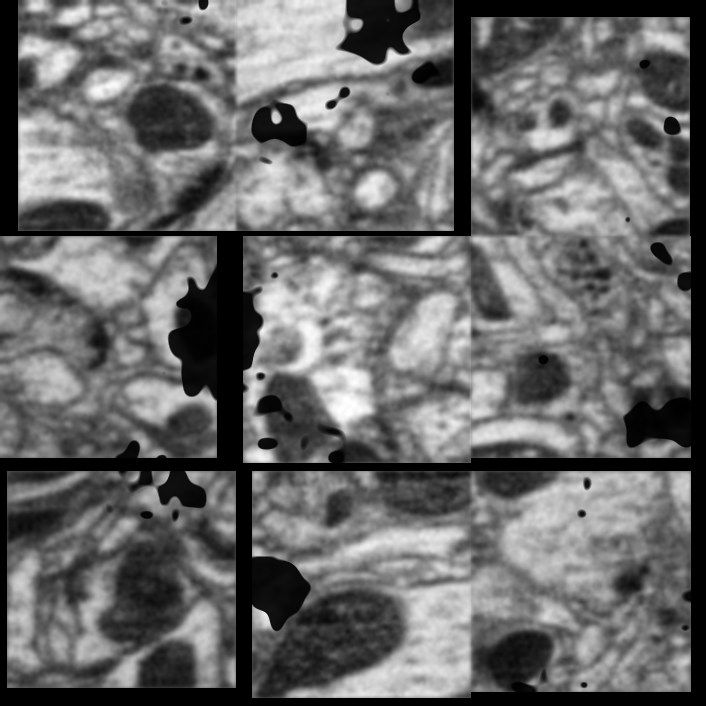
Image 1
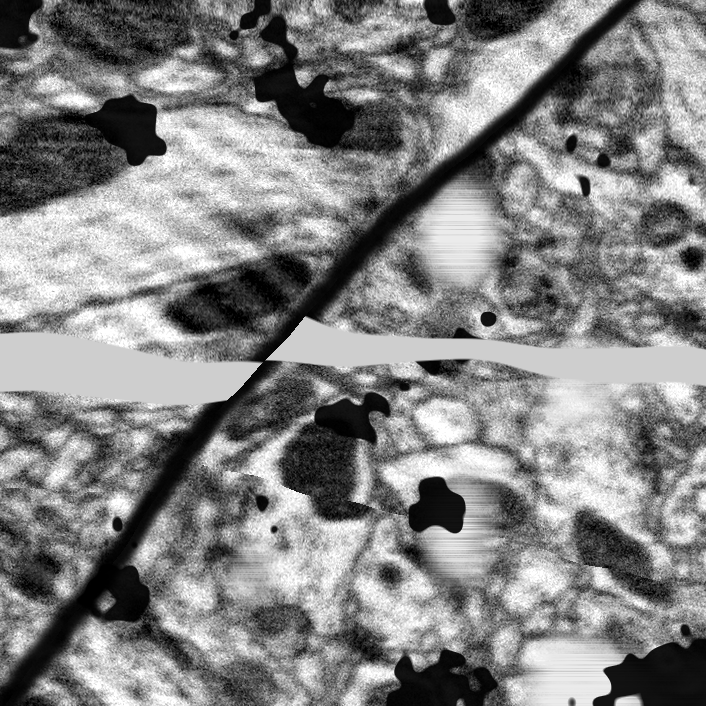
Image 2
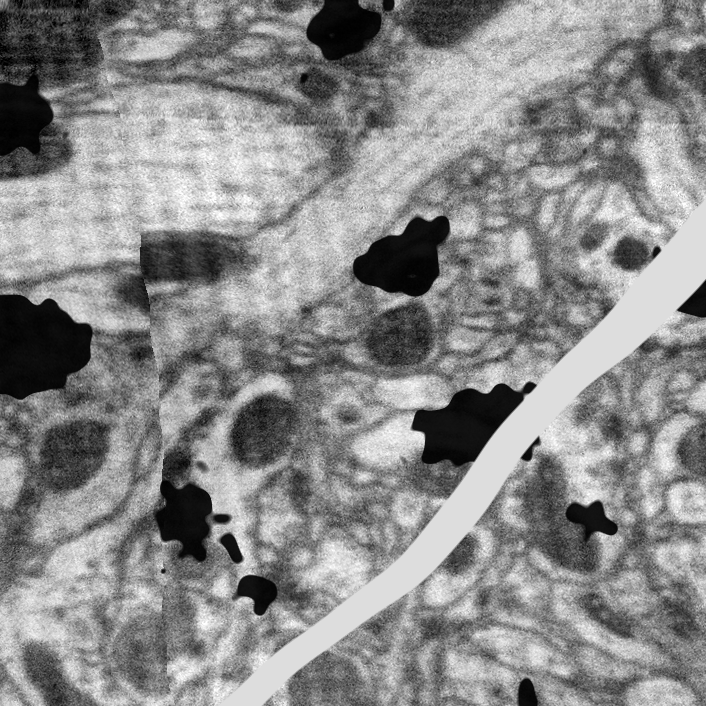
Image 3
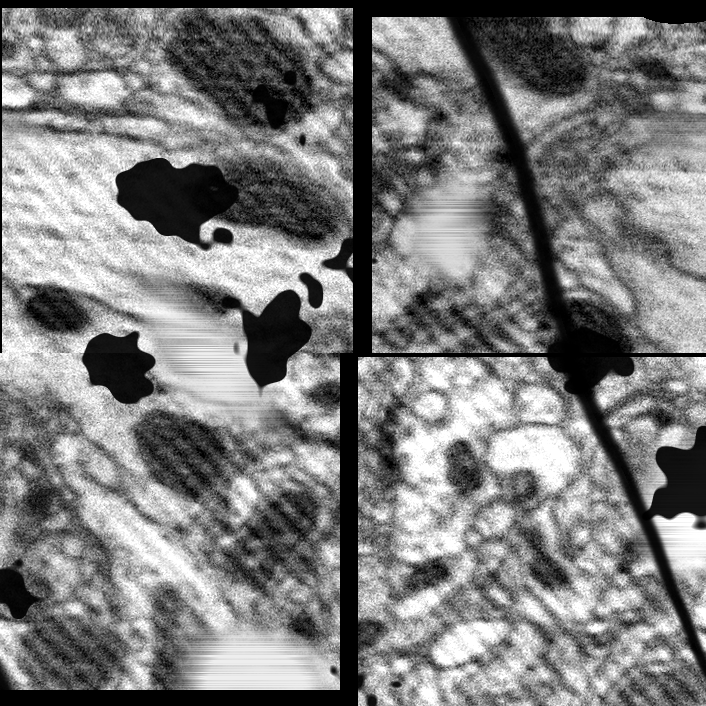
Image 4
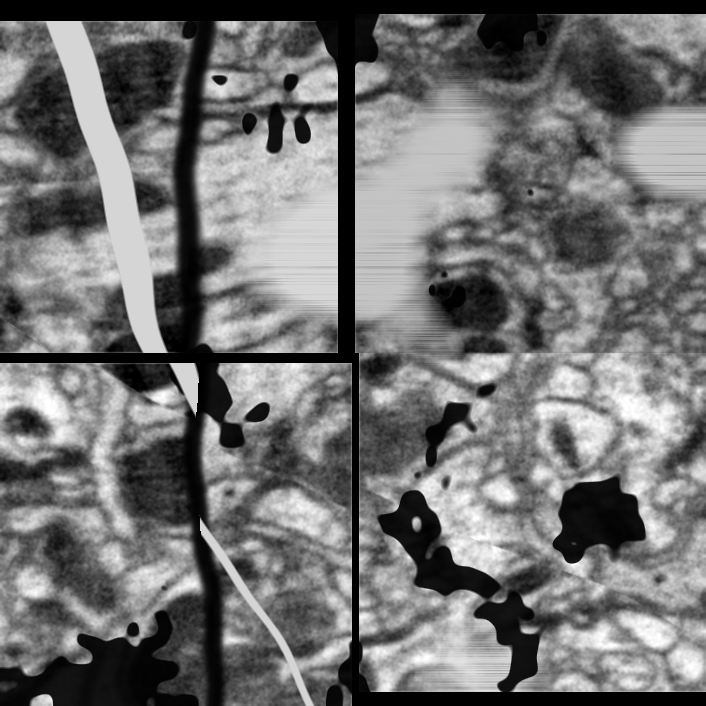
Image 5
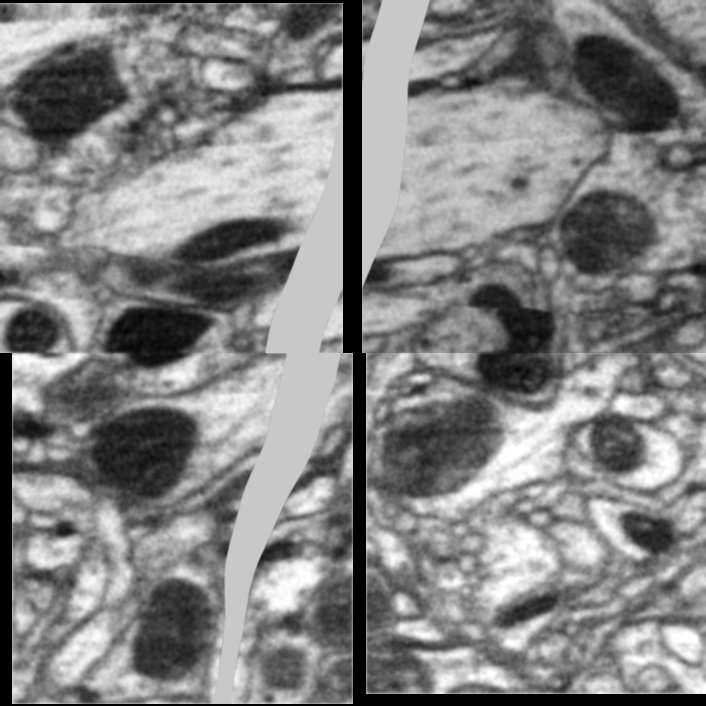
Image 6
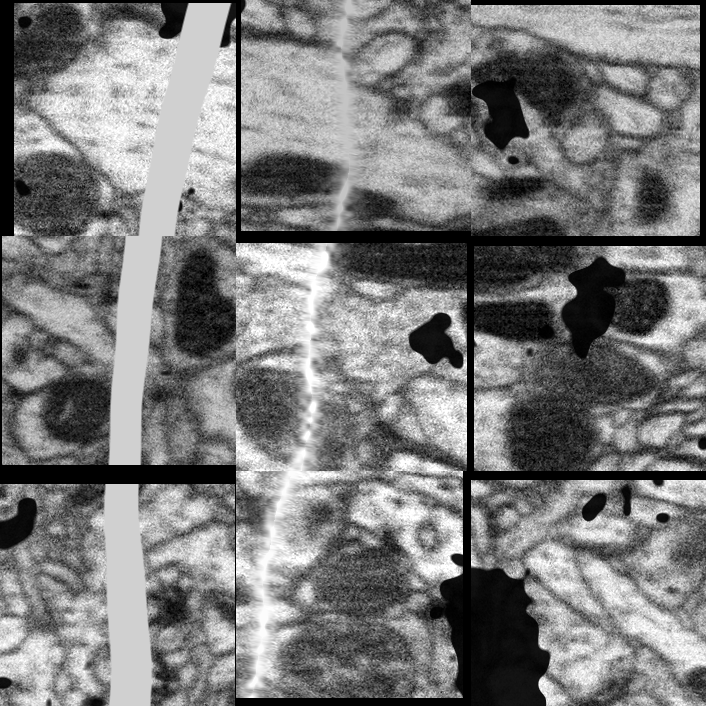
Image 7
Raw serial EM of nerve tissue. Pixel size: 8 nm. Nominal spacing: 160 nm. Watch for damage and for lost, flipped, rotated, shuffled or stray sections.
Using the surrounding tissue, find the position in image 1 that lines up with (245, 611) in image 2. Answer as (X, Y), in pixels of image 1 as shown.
(47, 332)

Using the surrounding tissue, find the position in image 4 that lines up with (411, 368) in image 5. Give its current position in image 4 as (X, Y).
(629, 407)

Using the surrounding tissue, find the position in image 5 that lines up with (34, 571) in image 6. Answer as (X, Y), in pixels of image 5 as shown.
(38, 597)

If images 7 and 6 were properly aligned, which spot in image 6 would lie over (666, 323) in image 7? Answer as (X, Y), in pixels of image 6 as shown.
(4, 345)

